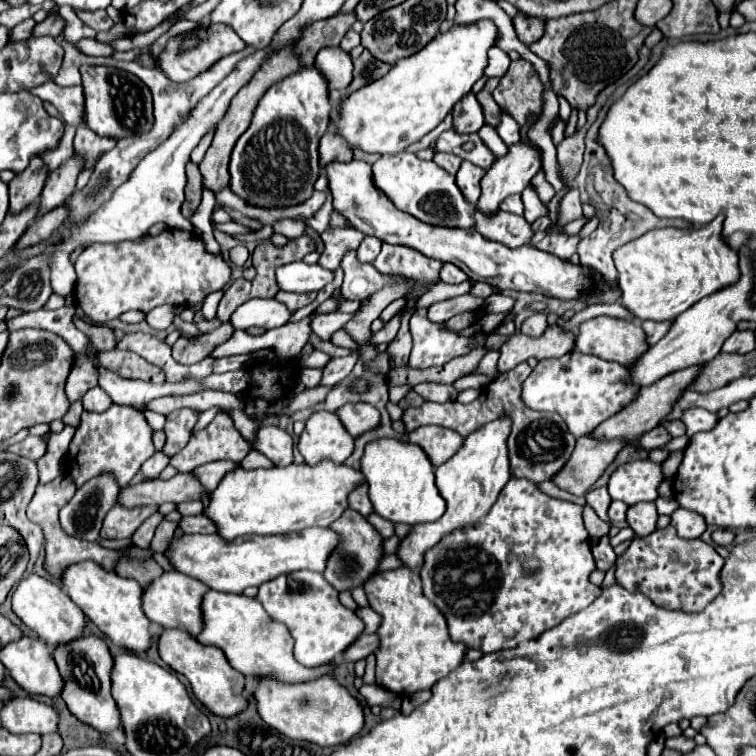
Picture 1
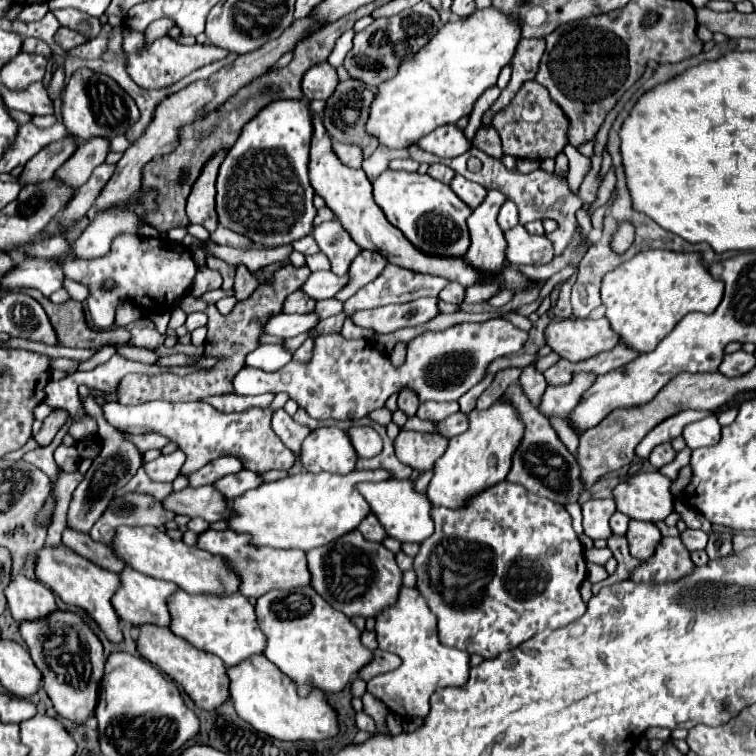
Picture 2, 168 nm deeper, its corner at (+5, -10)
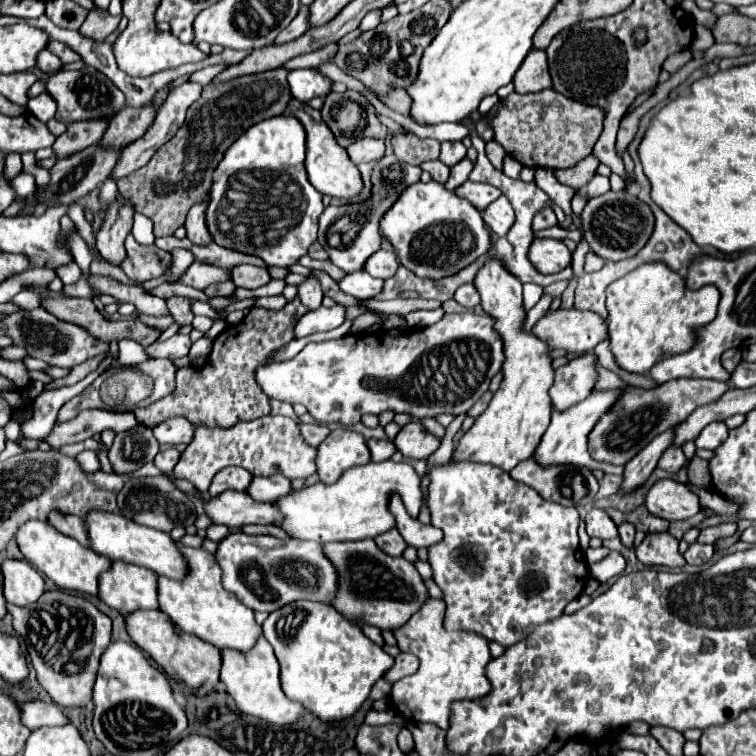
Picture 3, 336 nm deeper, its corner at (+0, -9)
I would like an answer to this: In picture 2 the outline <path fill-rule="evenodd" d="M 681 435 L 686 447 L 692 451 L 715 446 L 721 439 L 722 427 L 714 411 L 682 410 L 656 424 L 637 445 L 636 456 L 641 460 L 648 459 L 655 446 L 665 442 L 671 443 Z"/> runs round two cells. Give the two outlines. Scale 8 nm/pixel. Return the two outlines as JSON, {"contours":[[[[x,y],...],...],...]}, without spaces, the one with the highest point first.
{"contours":[[[[682,410],[678,414],[666,418],[664,422],[659,422],[653,427],[653,430],[639,442],[636,449],[636,456],[641,459],[648,459],[650,452],[655,446],[665,442],[671,443],[674,438],[682,435],[682,430],[687,424],[695,423],[698,420],[704,420],[706,416],[714,415],[714,411]]],[[[709,415],[704,420],[687,424],[682,430],[686,447],[696,450],[708,446],[715,446],[721,439],[722,427],[718,422],[717,416]]]]}

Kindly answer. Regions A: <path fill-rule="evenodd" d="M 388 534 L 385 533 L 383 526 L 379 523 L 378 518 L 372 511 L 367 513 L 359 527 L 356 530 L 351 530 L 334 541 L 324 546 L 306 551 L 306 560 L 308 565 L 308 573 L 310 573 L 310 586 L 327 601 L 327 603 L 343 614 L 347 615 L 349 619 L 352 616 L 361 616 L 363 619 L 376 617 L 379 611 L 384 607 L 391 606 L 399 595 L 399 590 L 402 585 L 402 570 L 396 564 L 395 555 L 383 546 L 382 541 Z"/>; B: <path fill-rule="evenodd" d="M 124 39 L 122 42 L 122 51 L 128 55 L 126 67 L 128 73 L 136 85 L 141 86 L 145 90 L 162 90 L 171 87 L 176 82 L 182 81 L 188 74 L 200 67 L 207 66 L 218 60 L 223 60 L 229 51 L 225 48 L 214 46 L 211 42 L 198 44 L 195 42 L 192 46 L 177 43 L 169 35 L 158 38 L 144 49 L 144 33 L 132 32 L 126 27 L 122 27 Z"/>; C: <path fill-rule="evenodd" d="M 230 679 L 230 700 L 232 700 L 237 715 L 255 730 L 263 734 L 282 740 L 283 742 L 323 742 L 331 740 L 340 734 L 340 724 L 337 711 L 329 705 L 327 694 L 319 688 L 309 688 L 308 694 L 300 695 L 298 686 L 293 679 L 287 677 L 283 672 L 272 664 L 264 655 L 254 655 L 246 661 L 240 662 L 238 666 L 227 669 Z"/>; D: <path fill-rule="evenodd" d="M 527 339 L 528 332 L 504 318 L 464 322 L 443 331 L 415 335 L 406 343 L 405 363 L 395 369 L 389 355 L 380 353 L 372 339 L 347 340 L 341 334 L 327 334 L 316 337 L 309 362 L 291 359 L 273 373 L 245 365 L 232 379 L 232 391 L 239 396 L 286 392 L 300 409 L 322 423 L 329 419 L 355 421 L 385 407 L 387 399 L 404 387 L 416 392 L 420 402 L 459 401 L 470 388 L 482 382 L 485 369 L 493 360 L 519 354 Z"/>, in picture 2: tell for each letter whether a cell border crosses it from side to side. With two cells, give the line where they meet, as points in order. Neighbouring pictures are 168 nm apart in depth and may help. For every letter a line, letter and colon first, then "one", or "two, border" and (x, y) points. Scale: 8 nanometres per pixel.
A: two, border (356, 530), (367, 539), (381, 543)
B: one
C: one
D: one

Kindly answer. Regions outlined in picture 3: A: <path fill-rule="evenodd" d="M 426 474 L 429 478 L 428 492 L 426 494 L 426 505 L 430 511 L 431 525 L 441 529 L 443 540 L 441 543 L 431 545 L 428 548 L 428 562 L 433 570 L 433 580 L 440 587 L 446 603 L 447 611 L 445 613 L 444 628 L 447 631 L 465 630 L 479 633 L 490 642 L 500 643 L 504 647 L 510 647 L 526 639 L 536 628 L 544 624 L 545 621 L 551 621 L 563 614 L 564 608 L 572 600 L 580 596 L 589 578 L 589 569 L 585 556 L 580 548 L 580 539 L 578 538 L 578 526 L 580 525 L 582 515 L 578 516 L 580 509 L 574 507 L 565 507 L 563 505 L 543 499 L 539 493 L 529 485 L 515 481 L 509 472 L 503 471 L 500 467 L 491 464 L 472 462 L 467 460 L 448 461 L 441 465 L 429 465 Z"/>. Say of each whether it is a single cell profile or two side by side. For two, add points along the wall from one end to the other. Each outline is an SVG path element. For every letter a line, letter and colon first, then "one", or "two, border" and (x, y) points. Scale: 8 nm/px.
A: one

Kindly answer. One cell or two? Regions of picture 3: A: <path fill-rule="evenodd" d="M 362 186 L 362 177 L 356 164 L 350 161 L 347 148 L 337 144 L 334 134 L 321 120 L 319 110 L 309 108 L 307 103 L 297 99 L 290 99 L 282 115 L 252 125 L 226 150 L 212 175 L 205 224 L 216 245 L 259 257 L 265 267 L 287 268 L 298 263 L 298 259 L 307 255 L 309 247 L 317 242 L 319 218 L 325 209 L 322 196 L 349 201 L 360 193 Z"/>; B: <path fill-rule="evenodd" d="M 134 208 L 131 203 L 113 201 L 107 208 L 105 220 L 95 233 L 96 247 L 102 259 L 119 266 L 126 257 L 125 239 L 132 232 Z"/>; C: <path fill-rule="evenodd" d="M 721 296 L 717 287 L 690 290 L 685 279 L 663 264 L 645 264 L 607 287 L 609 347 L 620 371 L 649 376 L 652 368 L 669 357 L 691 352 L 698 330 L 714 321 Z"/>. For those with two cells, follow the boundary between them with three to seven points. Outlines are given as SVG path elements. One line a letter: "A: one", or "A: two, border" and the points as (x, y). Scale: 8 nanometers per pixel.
A: two, border (282, 115), (293, 116), (303, 128), (303, 165), (306, 176), (322, 195)
B: one
C: one

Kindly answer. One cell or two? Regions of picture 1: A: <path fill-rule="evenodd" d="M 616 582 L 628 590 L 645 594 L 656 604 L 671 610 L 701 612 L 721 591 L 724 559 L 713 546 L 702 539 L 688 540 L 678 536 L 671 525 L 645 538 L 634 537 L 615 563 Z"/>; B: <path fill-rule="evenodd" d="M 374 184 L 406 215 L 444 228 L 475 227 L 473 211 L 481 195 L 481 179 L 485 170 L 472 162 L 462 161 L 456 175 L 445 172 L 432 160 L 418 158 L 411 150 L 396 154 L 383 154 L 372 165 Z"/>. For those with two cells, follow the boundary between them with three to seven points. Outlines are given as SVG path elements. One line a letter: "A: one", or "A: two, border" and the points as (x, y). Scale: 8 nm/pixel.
A: one
B: two, border (455, 175), (455, 183), (461, 193), (474, 203)

